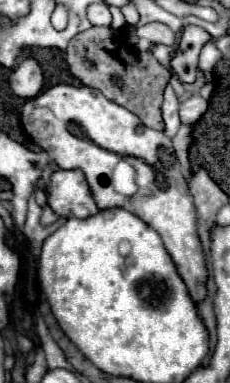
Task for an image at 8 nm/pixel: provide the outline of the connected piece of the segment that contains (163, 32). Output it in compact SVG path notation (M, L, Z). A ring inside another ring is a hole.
M153 22L153 24L145 24L145 26L139 26L135 30L135 34L147 42L153 42L153 44L167 44L167 46L175 46L177 44L177 36L175 32L165 26L165 24L159 24L159 22Z

